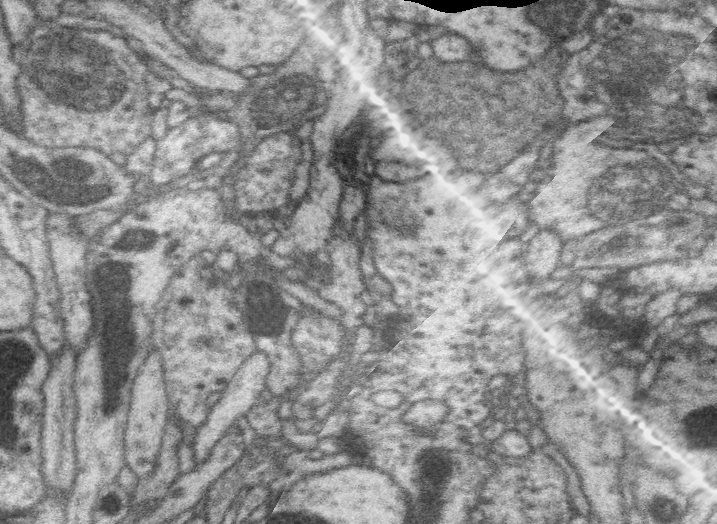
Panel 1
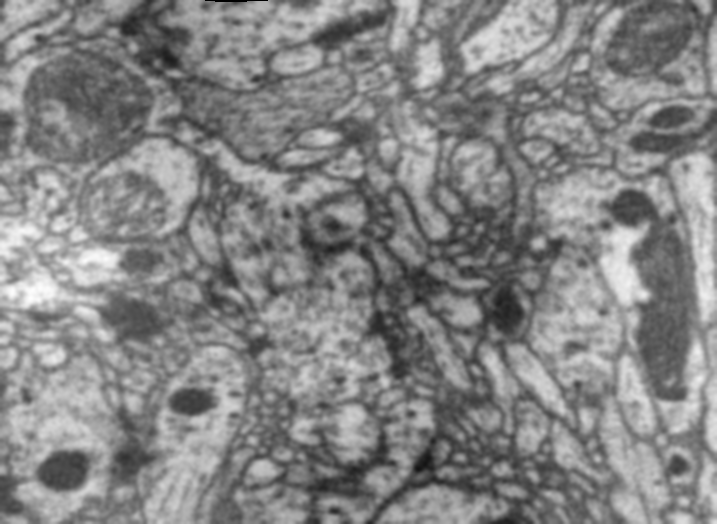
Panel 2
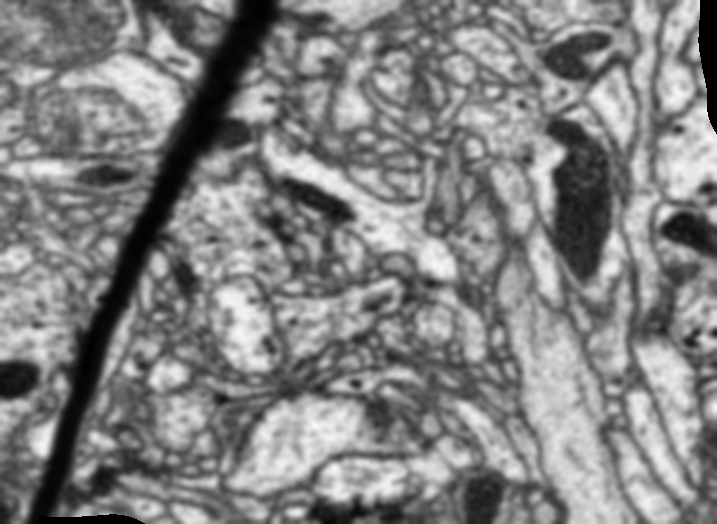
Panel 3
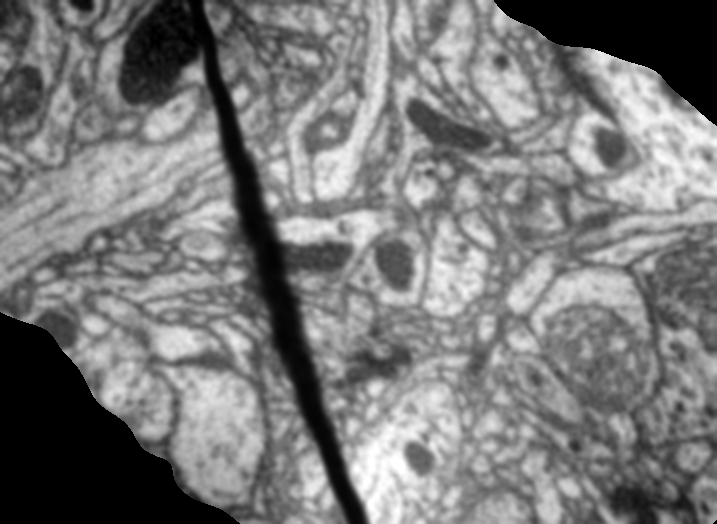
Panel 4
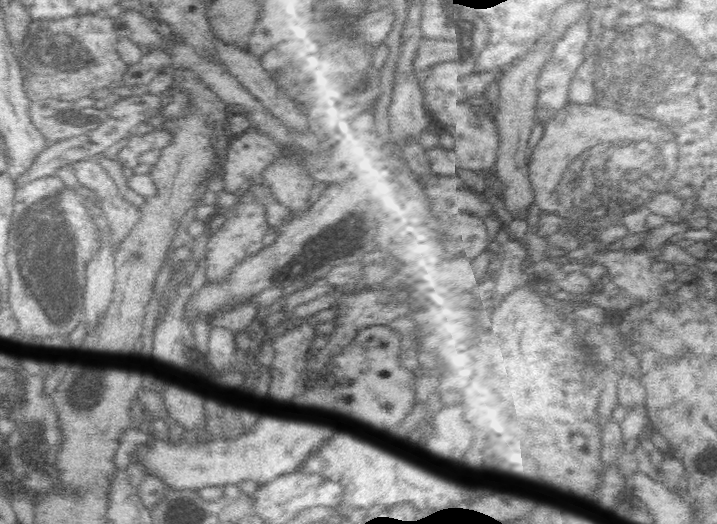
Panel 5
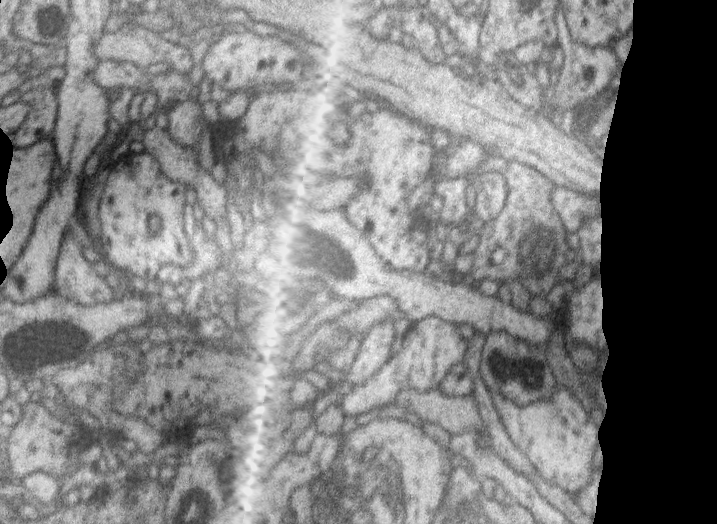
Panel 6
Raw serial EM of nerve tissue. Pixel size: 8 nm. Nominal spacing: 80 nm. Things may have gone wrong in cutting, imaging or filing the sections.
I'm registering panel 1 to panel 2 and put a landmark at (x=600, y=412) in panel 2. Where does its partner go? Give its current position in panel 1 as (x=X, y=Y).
(x=185, y=415)

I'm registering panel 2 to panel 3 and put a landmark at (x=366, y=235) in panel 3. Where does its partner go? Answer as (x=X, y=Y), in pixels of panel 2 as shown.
(x=450, y=325)

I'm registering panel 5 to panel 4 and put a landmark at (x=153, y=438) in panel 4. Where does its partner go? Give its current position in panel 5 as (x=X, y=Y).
(x=339, y=507)

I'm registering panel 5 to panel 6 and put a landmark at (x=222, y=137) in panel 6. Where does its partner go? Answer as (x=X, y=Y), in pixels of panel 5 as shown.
(x=246, y=336)

